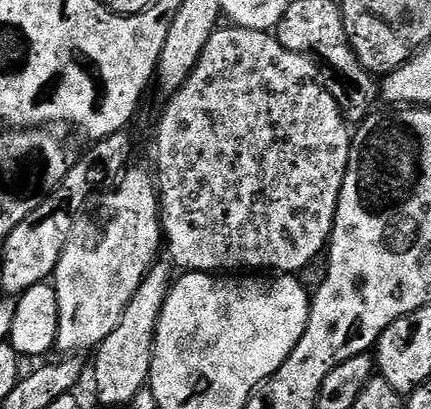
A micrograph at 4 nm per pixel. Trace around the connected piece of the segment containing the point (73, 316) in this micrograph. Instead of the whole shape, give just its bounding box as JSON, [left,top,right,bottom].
[52,167,164,354]

